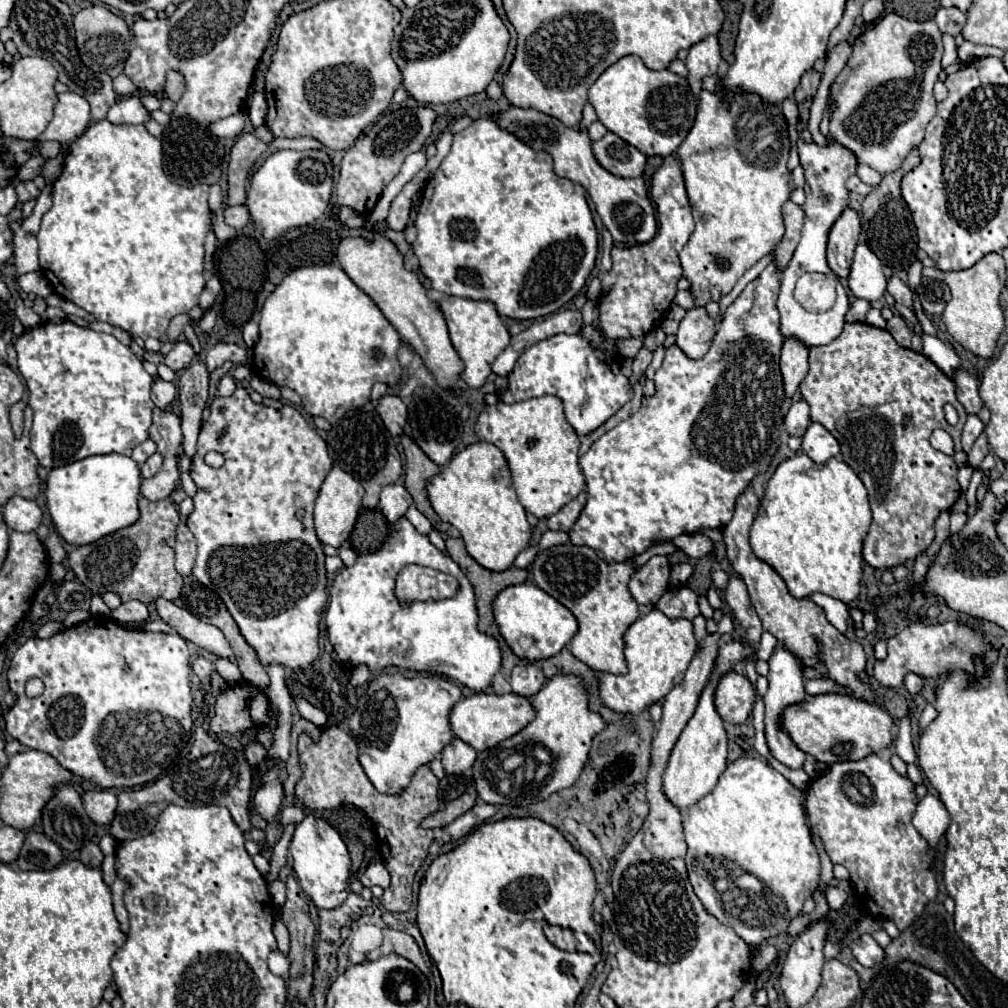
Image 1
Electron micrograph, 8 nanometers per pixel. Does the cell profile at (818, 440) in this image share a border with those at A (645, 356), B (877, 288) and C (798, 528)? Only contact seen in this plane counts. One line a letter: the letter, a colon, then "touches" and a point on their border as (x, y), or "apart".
A: apart
B: apart
C: touches (817, 462)

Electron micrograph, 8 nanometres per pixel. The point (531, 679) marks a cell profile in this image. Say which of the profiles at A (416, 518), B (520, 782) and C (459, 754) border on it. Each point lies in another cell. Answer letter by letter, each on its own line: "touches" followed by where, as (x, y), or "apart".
A: apart
B: touches (539, 690)
C: apart

